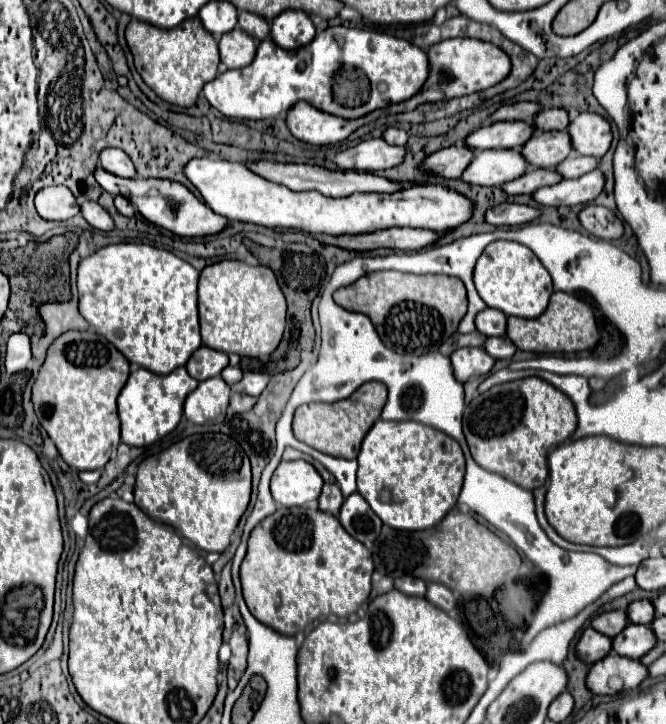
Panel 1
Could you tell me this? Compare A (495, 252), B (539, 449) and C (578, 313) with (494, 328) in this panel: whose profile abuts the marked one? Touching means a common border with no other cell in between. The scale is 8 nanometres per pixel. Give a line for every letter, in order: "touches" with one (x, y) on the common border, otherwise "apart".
A: touches (498, 309)
B: apart
C: touches (506, 325)

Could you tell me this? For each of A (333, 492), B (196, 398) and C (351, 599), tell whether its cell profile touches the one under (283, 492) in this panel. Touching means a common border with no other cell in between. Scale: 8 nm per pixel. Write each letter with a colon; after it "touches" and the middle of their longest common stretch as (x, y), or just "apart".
A: touches (320, 492)
B: apart
C: touches (293, 506)

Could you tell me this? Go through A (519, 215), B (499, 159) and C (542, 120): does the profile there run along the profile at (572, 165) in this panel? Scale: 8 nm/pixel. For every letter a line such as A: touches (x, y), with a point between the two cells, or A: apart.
A: apart
B: apart
C: apart

